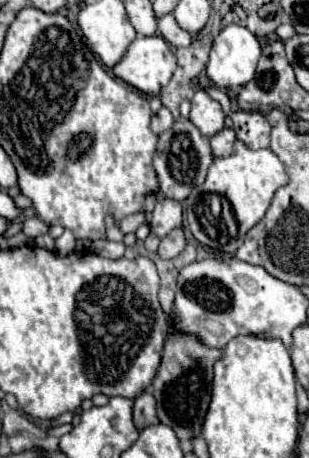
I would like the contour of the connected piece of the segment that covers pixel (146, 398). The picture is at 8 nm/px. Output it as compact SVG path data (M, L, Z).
M142 392L134 400L134 424L138 430L144 430L154 422L156 422L156 400L150 392Z

